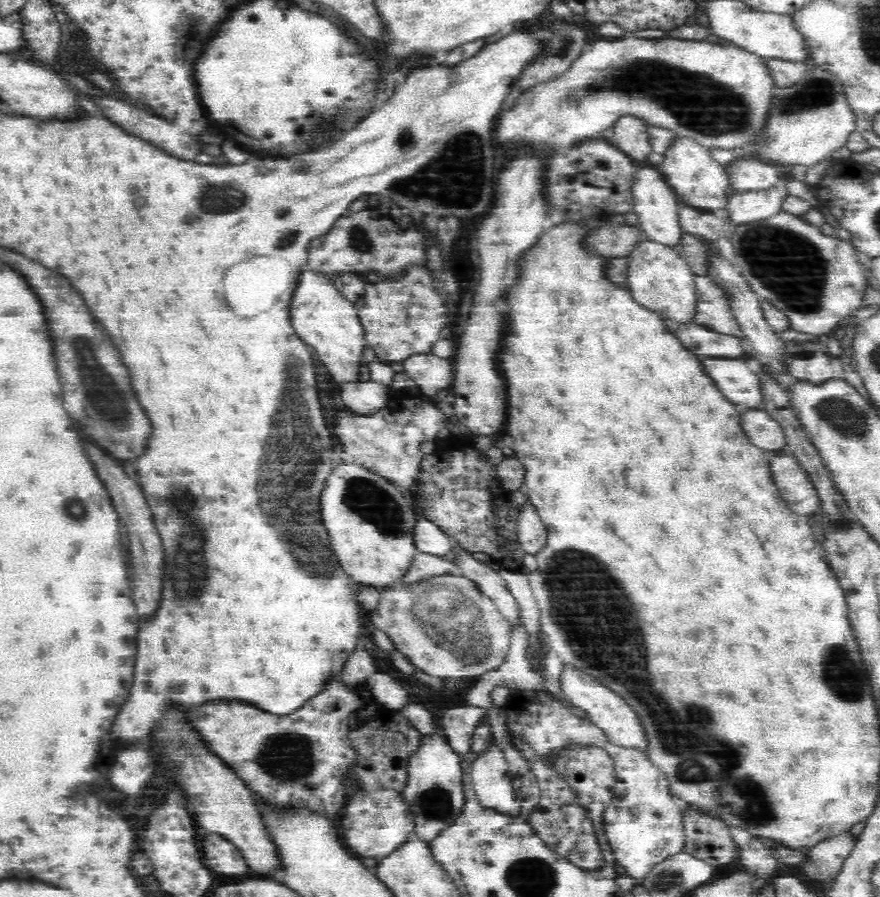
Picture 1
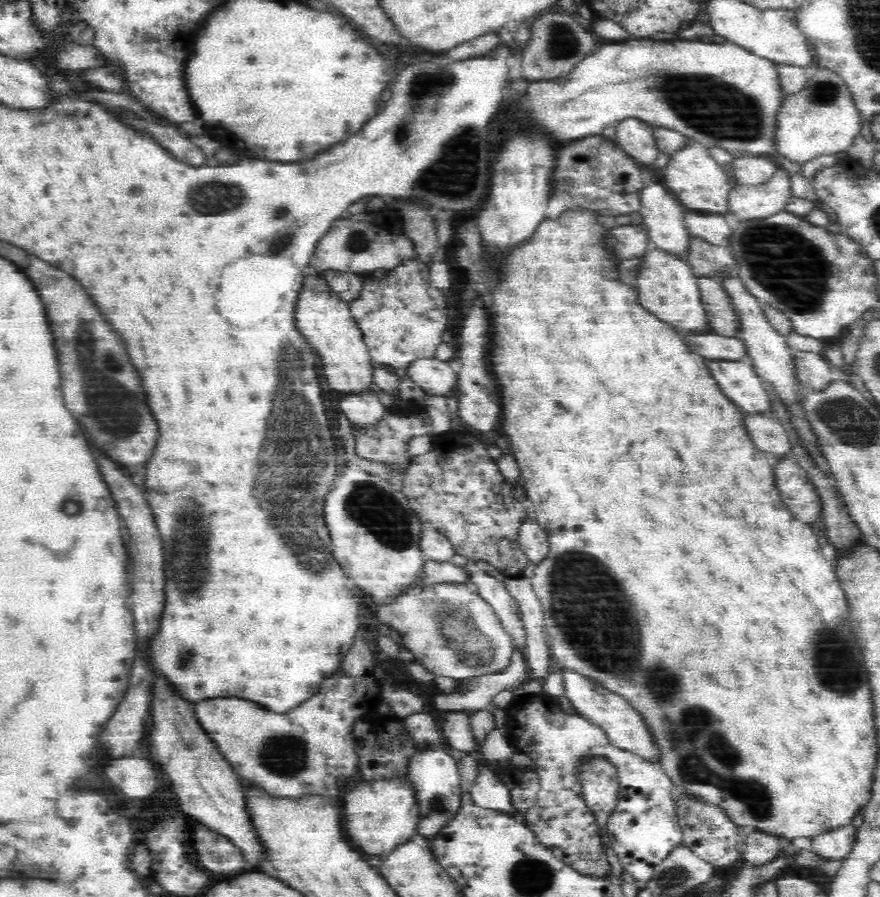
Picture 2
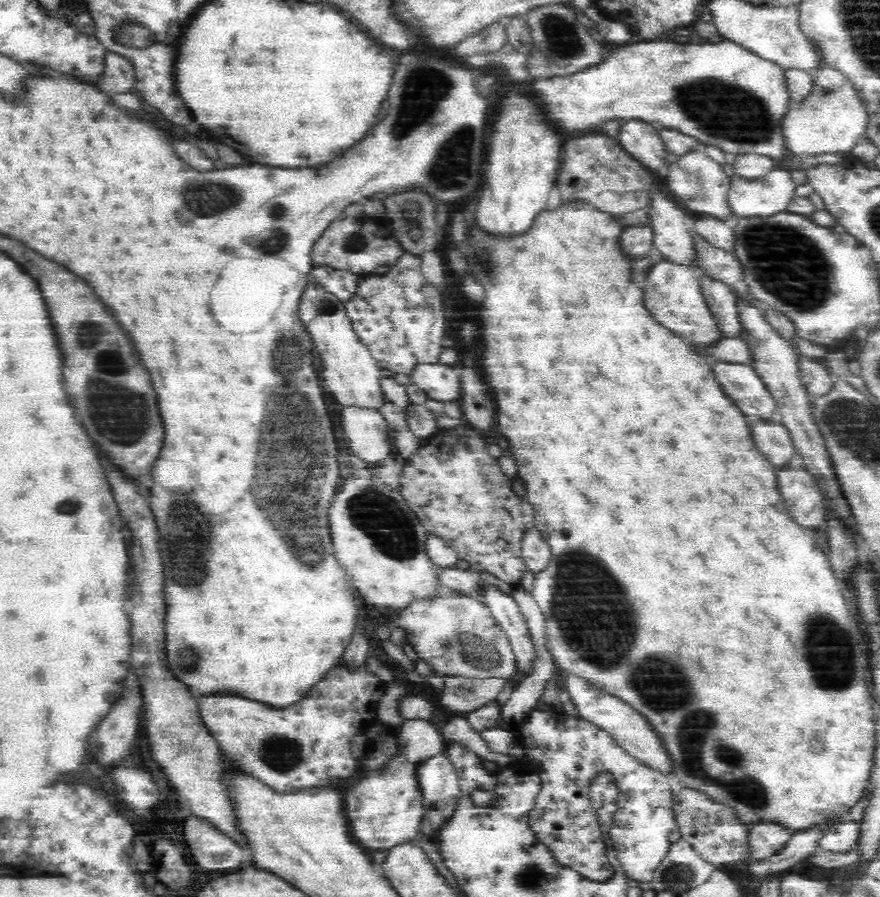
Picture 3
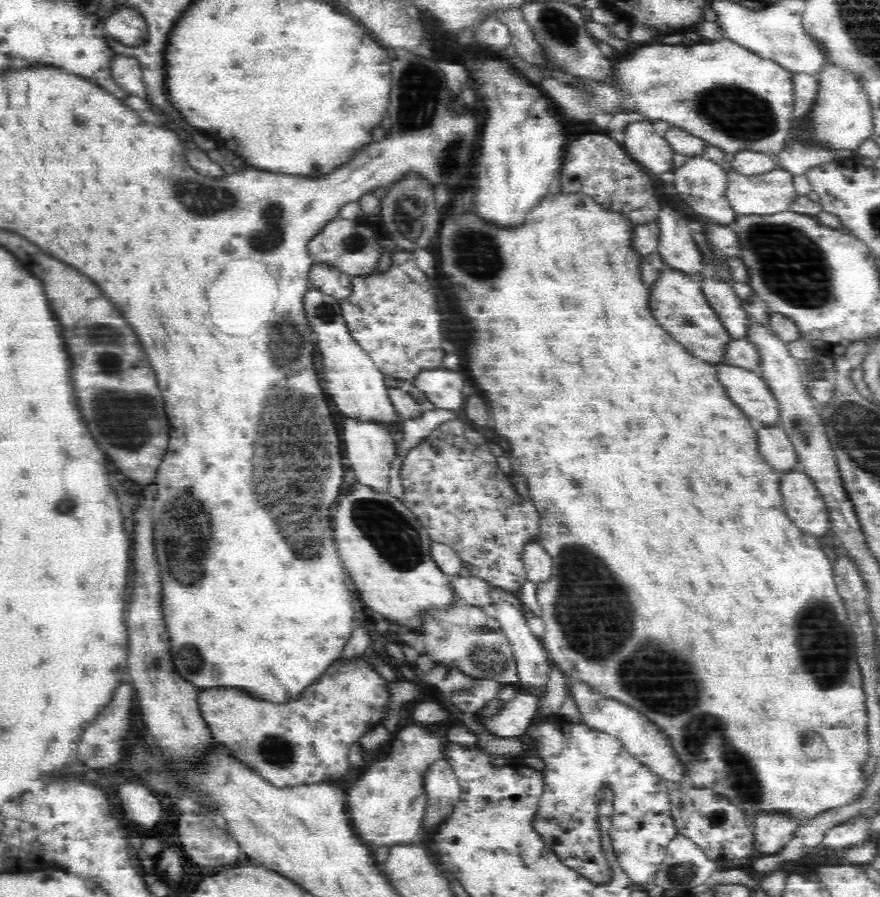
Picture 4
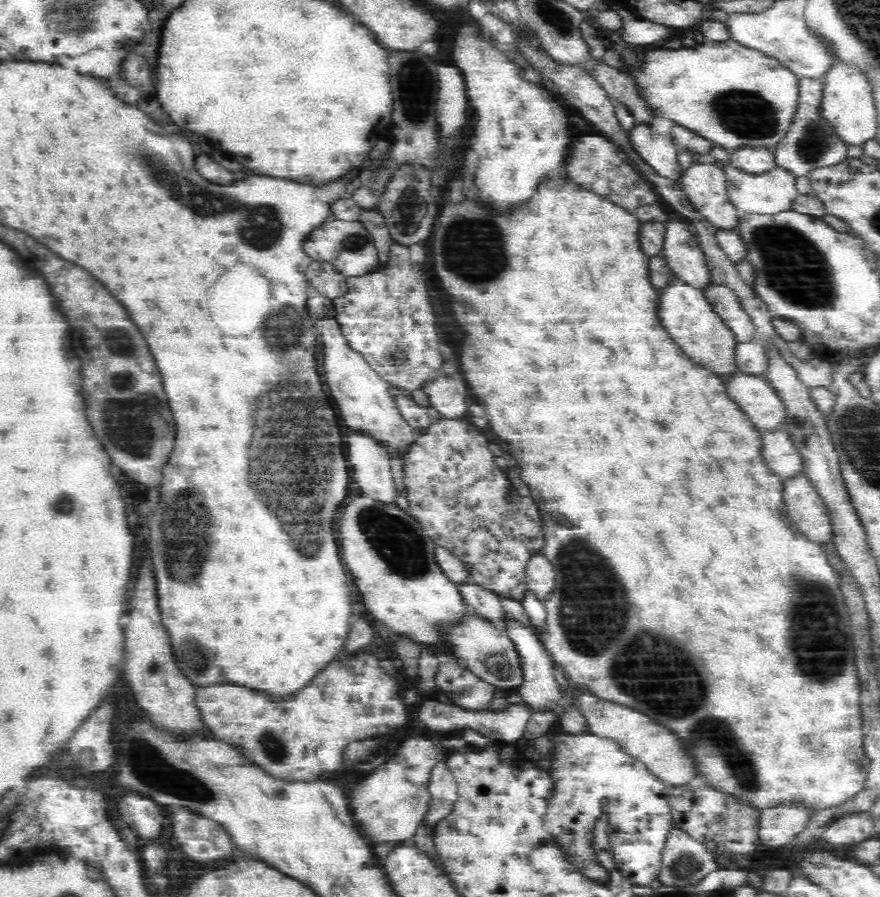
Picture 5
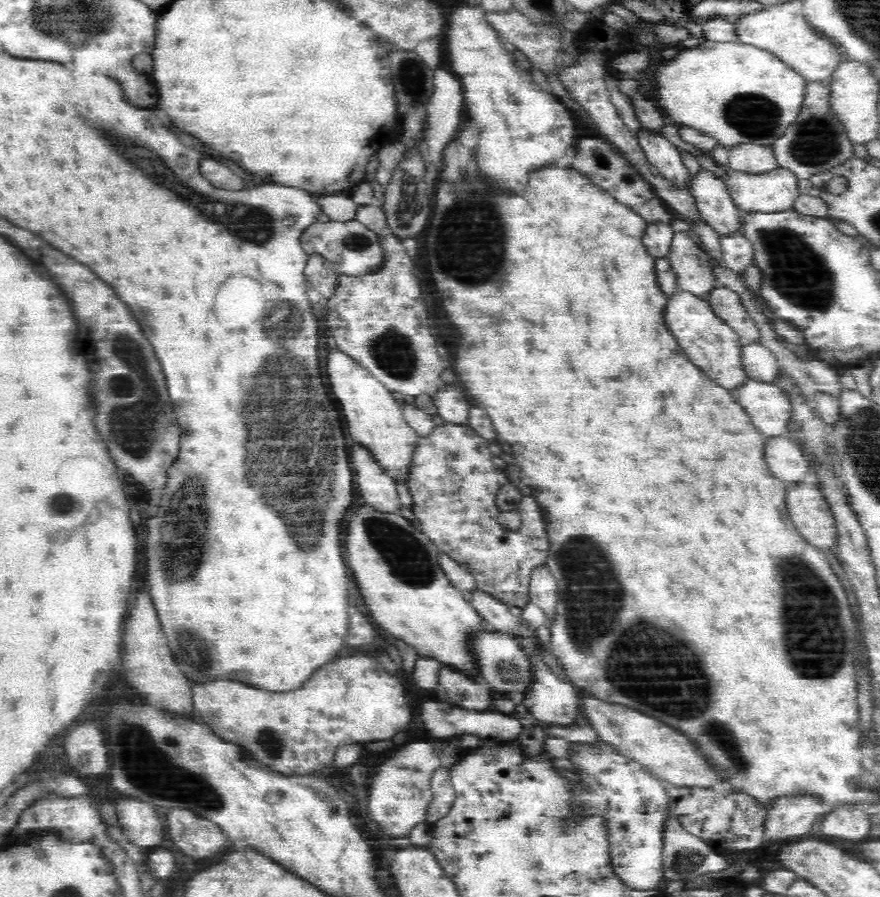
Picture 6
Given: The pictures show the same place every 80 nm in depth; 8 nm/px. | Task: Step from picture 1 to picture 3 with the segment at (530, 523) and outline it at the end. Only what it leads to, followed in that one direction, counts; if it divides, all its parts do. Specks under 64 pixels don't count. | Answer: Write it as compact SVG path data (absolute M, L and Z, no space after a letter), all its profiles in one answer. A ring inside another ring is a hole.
M537 529L529 530L522 539L521 547L523 550L524 564L530 574L534 574L534 578L550 568L553 557L550 547L546 545L546 541L540 537Z

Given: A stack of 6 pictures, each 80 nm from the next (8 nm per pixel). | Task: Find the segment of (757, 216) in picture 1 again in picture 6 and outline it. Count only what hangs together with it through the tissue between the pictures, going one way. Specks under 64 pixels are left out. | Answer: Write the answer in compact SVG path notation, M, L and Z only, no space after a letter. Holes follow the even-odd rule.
M779 166L765 173L729 170L725 184L730 191L735 206L742 212L772 213L793 209L794 202L801 195L798 191L798 180L799 178L791 170Z

